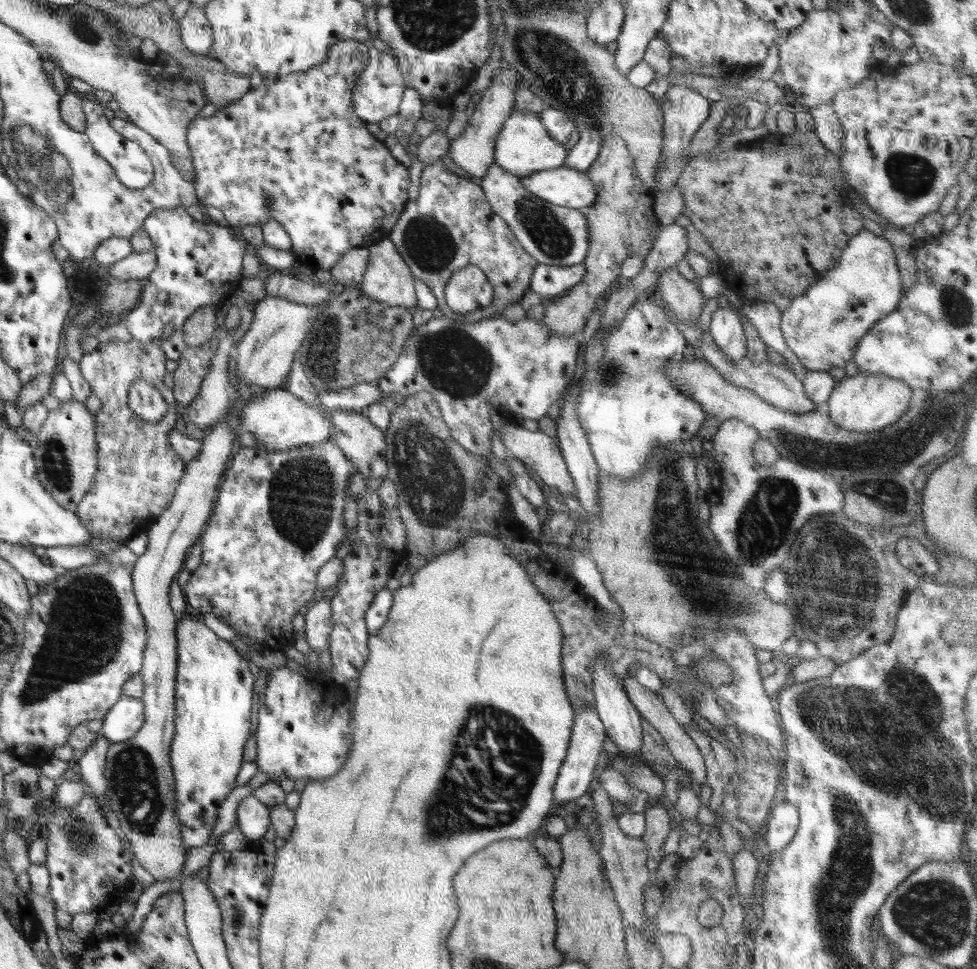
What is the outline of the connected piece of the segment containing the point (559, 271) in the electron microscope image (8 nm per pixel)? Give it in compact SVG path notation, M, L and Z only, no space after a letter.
M583 263L564 267L538 264L530 280L530 290L540 295L544 302L551 302L580 283L586 274Z

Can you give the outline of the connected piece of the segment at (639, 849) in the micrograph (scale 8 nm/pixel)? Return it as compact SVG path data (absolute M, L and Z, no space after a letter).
M601 787L592 791L591 797L597 810L597 818L600 835L602 835L602 848L599 850L599 854L604 861L604 870L608 883L614 891L614 901L618 903L620 911L622 911L623 924L628 923L636 929L645 932L646 920L644 920L645 912L645 897L644 886L650 881L650 873L648 872L647 862L649 860L649 850L647 845L644 844L642 838L634 838L625 835L616 823L616 816L611 813L612 800L609 798L606 791Z

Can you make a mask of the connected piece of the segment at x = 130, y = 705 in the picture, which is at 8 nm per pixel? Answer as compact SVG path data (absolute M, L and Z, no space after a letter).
M122 696L103 720L100 733L108 743L129 741L144 725L144 703L139 698Z

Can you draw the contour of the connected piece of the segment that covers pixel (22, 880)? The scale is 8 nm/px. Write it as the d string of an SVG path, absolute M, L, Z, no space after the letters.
M9 829L5 833L4 846L5 855L12 865L13 873L17 874L18 886L21 886L25 894L31 893L30 877L28 877L28 868L31 865L29 860L29 845L26 844L25 839L18 833Z

